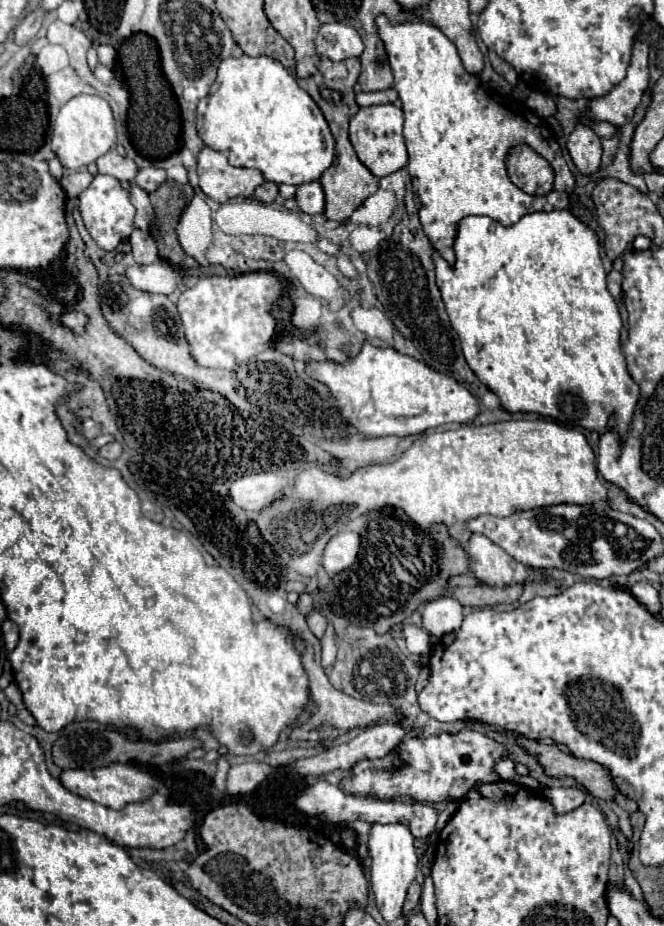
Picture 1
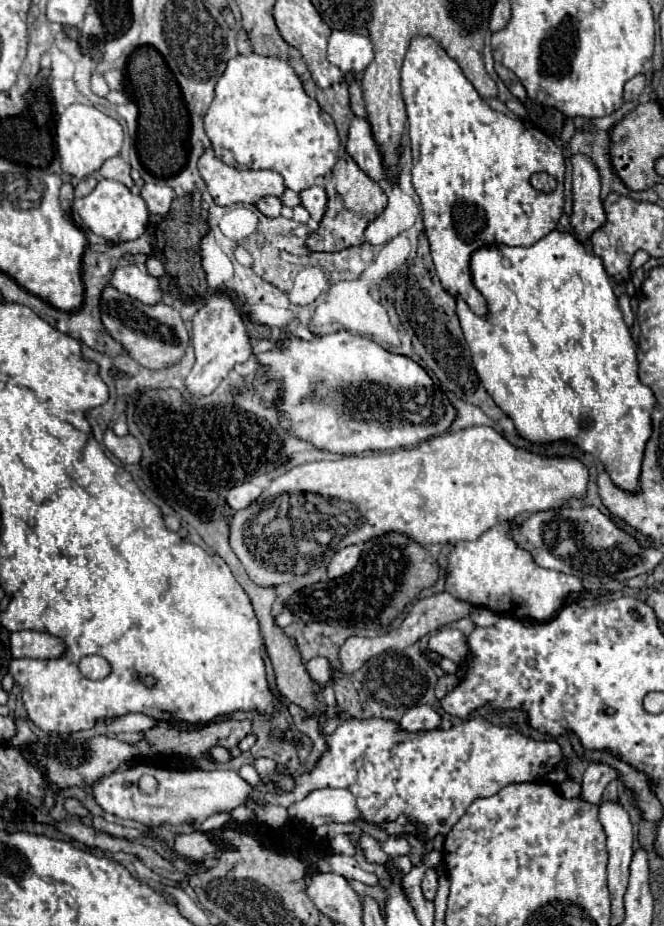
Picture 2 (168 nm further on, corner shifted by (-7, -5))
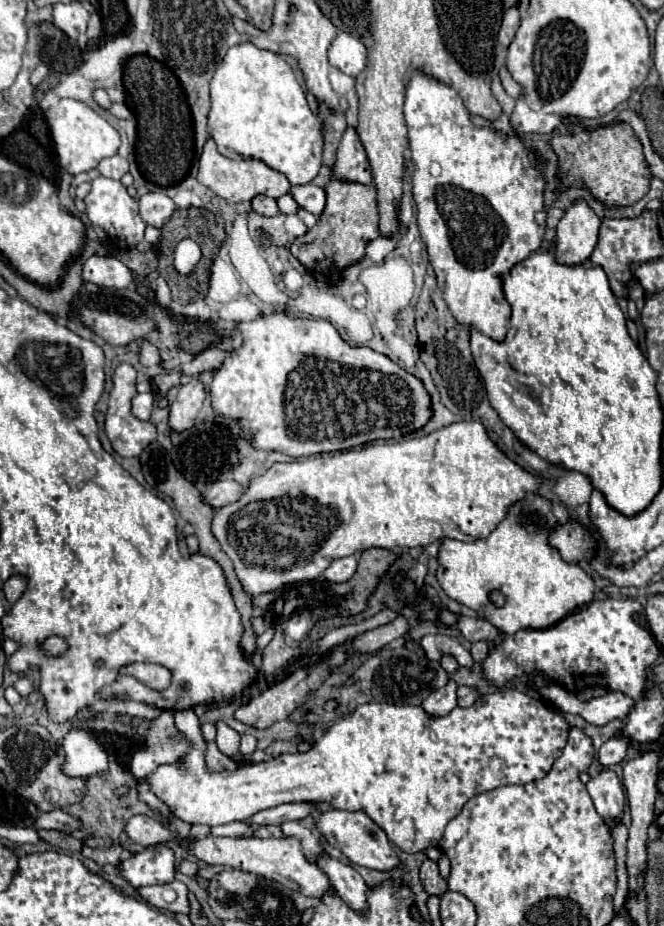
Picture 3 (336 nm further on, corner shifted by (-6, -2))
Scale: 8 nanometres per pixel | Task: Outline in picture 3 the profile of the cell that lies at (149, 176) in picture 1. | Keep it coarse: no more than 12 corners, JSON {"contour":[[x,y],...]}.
{"contour":[[163,189],[140,196],[142,220],[160,228],[174,208]]}

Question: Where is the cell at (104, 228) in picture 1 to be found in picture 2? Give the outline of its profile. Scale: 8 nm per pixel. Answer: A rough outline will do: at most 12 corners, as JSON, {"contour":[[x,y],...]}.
{"contour":[[101,179],[73,201],[111,243],[145,233],[149,211],[123,183]]}

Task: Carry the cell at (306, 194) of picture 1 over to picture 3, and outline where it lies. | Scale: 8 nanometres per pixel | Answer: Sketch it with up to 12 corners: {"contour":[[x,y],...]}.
{"contour":[[314,184],[292,186],[300,208],[320,216],[326,192]]}

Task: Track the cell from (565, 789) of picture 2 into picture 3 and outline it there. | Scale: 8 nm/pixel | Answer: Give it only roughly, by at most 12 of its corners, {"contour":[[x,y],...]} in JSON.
{"contour":[[614,770],[590,778],[586,790],[612,830],[624,816],[624,788]]}

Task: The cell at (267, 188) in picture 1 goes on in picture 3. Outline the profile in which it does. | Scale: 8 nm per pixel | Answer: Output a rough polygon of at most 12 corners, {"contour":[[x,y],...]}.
{"contour":[[264,194],[252,200],[260,216],[276,216],[280,212],[276,200]]}

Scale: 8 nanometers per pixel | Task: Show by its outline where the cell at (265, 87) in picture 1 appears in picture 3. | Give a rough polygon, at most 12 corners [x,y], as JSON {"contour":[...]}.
{"contour":[[250,42],[210,82],[224,156],[292,186],[322,166],[322,124],[290,64]]}

